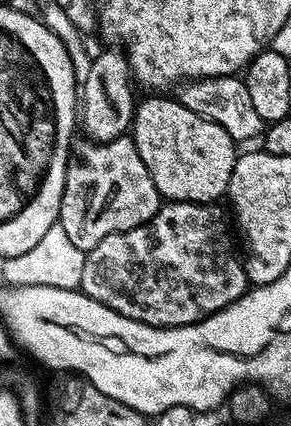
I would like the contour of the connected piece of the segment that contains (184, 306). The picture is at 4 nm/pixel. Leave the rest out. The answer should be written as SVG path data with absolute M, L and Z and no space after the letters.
M171 201L163 204L148 224L100 239L85 254L81 292L128 319L161 329L194 325L236 303L248 291L246 267L234 254L226 234L226 217L218 207L201 201Z

